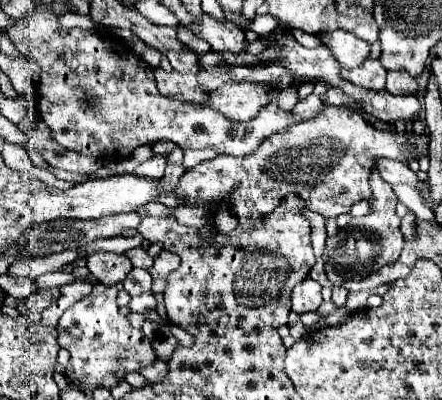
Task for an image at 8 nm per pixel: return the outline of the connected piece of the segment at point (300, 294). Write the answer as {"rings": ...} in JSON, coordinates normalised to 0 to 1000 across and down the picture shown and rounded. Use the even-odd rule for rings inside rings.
{"rings":[[[690,698],[686,708],[676,708],[672,718],[663,718],[658,733],[658,758],[663,758],[663,778],[672,788],[699,783],[699,778],[717,778],[726,763],[726,713],[713,708],[708,698]]]}

